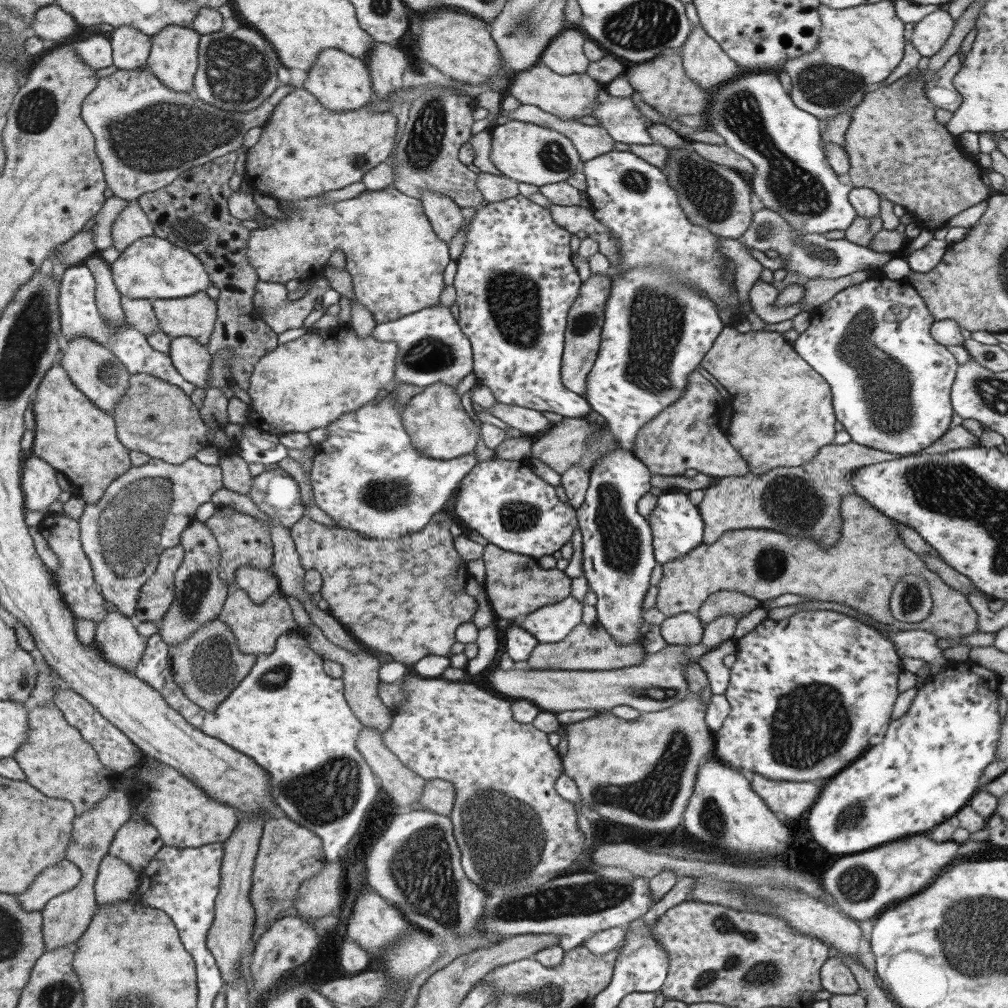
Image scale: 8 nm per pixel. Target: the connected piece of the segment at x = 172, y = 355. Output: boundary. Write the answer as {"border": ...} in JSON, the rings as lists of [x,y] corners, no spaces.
{"border":[[[188,336],[172,338],[168,357],[183,380],[199,388],[208,388],[208,368],[212,356],[207,352],[206,345]]]}

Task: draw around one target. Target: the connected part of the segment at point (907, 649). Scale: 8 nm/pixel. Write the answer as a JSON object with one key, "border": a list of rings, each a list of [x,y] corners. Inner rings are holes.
{"border":[[[857,616],[853,618],[888,638],[896,648],[896,655],[901,659],[901,666],[903,667],[909,666],[913,659],[922,660],[922,662],[930,664],[931,675],[936,675],[948,662],[943,657],[943,650],[937,647],[937,639],[939,638],[928,630],[897,631],[890,629],[888,631],[887,629],[876,628],[873,624],[869,624]]]}

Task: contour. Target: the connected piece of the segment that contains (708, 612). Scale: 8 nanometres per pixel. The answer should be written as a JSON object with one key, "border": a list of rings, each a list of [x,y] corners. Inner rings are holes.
{"border":[[[717,591],[704,598],[695,613],[703,624],[710,623],[714,618],[721,615],[733,615],[738,620],[747,611],[759,607],[759,604],[760,601],[742,592]]]}

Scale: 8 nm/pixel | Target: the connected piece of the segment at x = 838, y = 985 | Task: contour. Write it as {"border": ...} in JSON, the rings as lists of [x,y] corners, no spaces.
{"border":[[[832,956],[828,958],[827,962],[825,962],[821,970],[819,970],[819,980],[822,988],[827,990],[827,992],[838,995],[861,993],[864,998],[864,993],[860,991],[856,980],[849,971],[849,968],[847,968],[845,964],[841,964],[839,958],[833,958]]]}

